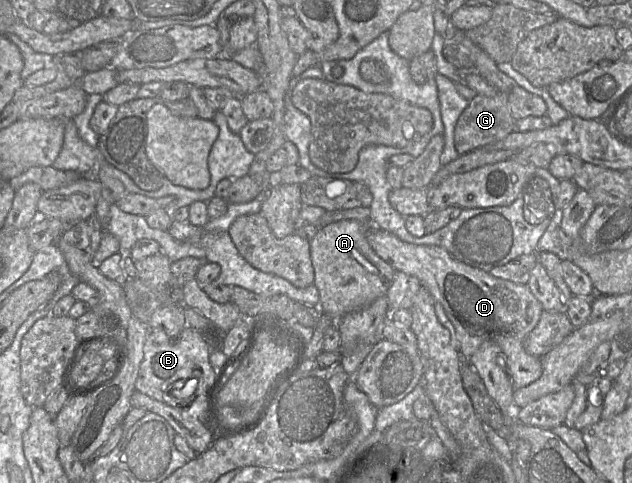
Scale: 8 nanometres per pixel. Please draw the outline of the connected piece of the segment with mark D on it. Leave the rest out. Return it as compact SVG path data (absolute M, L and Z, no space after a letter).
M376 225L370 228L366 237L380 258L395 271L416 277L434 300L442 305L455 329L466 360L484 342L490 341L497 344L506 356L513 392L540 378L543 371L540 357L528 354L523 343L539 322L544 309L527 284L493 277L485 271L455 260L441 247L404 242Z

